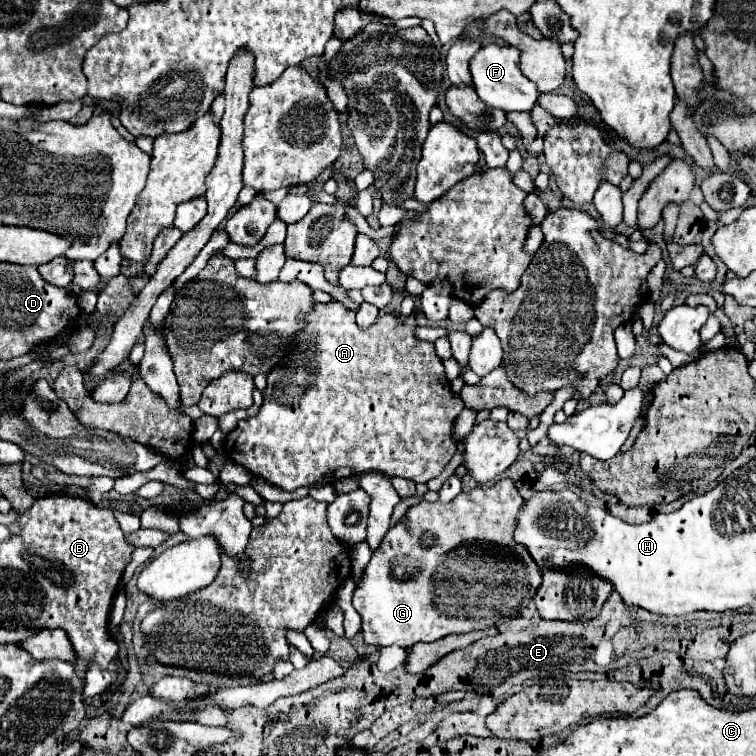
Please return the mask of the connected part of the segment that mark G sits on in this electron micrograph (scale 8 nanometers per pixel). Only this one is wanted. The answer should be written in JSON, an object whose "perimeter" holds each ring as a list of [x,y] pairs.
{"perimeter":[[[500,479],[492,487],[476,487],[476,489],[472,489],[472,493],[460,493],[450,503],[438,503],[438,501],[426,503],[426,501],[422,501],[422,503],[410,507],[406,511],[406,515],[402,517],[402,521],[398,521],[398,525],[386,533],[382,545],[372,553],[368,567],[364,569],[360,581],[354,589],[354,607],[362,615],[364,641],[370,645],[376,645],[376,647],[388,647],[388,645],[412,647],[420,641],[424,641],[424,643],[438,641],[450,633],[468,633],[474,629],[488,629],[488,627],[496,625],[496,621],[502,617],[520,615],[520,609],[526,607],[534,599],[534,593],[542,583],[542,571],[538,571],[538,565],[534,563],[534,559],[530,559],[530,553],[526,551],[526,547],[514,543],[514,531],[516,531],[518,515],[520,515],[520,509],[524,507],[524,503],[526,501],[522,499],[516,483],[512,479]]]}

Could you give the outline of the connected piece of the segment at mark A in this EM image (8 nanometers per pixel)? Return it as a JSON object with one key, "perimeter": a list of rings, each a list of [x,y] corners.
{"perimeter":[[[330,301],[330,303],[314,303],[314,311],[310,311],[310,315],[306,315],[306,319],[300,317],[298,325],[302,325],[302,329],[296,335],[292,335],[290,353],[266,377],[264,403],[262,403],[260,411],[254,417],[238,421],[238,427],[226,435],[226,447],[224,449],[226,449],[228,457],[234,463],[246,467],[252,475],[262,477],[262,479],[270,481],[272,485],[278,485],[280,489],[286,489],[286,491],[294,491],[298,487],[308,487],[308,485],[318,483],[318,481],[334,485],[338,479],[352,477],[352,475],[358,475],[358,473],[370,471],[370,469],[380,469],[388,475],[412,479],[414,483],[426,483],[428,479],[438,477],[444,471],[444,467],[450,463],[452,455],[456,453],[458,441],[454,439],[454,421],[460,415],[460,411],[464,409],[464,403],[450,389],[450,381],[444,375],[444,365],[442,365],[442,359],[436,355],[434,343],[420,341],[416,337],[418,325],[416,325],[414,317],[406,317],[404,321],[400,321],[400,315],[384,313],[382,317],[378,317],[378,321],[374,325],[362,329],[356,325],[354,311],[350,311],[348,307],[344,307],[338,301]]]}

